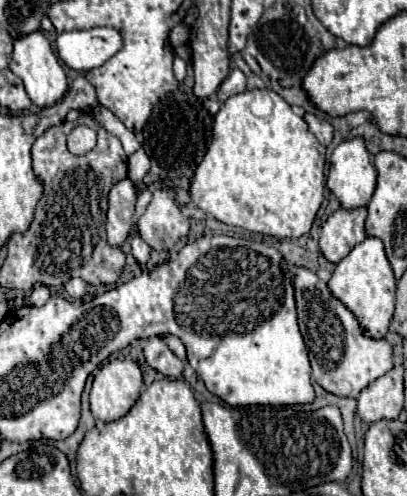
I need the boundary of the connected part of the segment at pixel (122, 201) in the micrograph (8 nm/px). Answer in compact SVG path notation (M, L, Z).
M128 178L118 182L114 190L110 190L106 232L108 232L108 244L114 248L120 248L132 230L134 202L136 202L136 188Z

